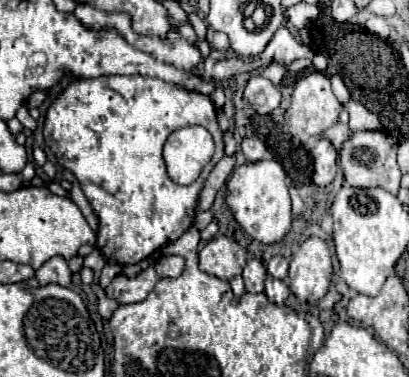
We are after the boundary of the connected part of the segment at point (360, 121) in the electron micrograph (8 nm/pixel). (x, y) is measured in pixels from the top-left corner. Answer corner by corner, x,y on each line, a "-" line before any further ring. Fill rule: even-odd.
348,102
346,106
343,106
348,110
350,114
350,130
352,132
358,132
358,130
382,130
382,122
380,122
380,116
376,112
370,112
362,102

